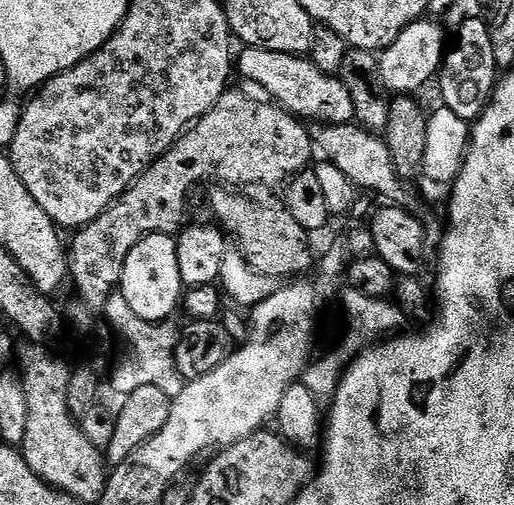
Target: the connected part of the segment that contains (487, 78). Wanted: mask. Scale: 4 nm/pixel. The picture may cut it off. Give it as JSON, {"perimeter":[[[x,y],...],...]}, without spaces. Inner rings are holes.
{"perimeter":[[[468,18],[456,30],[456,39],[451,39],[440,63],[438,83],[440,82],[439,101],[450,112],[462,116],[462,120],[475,123],[480,114],[488,107],[498,81],[498,67],[494,60],[494,47],[490,40],[490,28],[485,19]]]}

